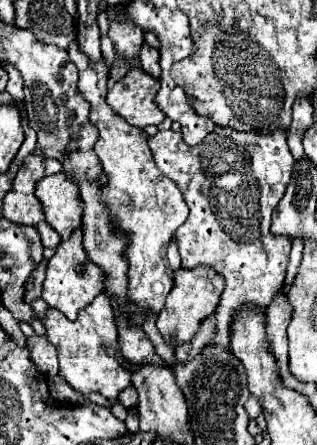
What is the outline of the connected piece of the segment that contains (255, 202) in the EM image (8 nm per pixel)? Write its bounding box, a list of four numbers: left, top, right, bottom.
[148,126,294,348]

